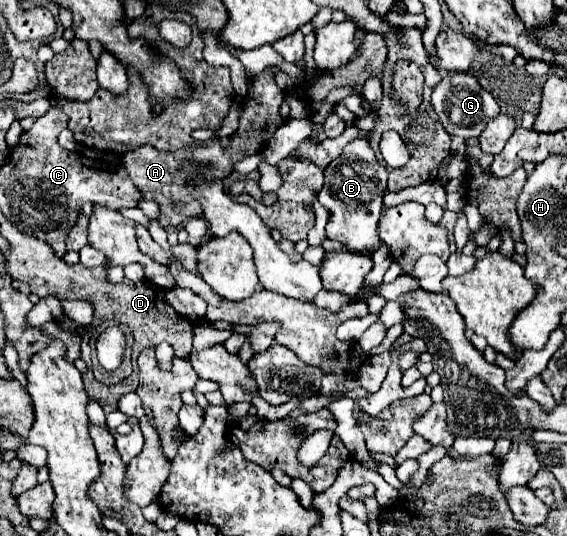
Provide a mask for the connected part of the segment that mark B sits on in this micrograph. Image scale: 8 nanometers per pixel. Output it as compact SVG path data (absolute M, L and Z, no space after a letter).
M355 138L343 148L343 154L333 160L325 170L323 190L319 190L319 202L329 210L327 238L341 242L355 254L373 254L381 248L377 224L383 212L383 194L387 190L387 170L375 160L375 152L365 138Z

